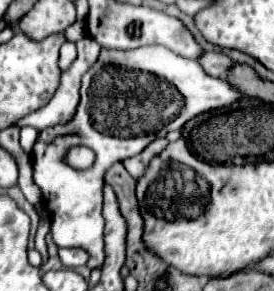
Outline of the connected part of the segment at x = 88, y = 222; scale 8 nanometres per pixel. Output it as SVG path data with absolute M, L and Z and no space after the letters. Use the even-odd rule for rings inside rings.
M141 46L135 50L107 50L103 48L99 54L99 60L93 64L93 68L83 76L81 84L81 104L77 108L75 118L69 124L45 128L39 132L39 138L33 146L33 176L35 184L43 192L43 204L51 218L51 236L53 242L59 248L67 246L79 246L89 252L89 268L97 268L103 264L103 174L105 170L121 162L125 158L137 156L145 146L149 146L157 138L165 138L171 130L181 130L189 120L193 120L199 114L219 110L225 106L231 106L233 102L241 100L243 94L227 80L227 78L215 78L209 76L203 66L197 60L187 60L165 46ZM71 146L87 146L95 150L95 162L87 170L73 170L65 166L63 156L65 150Z

